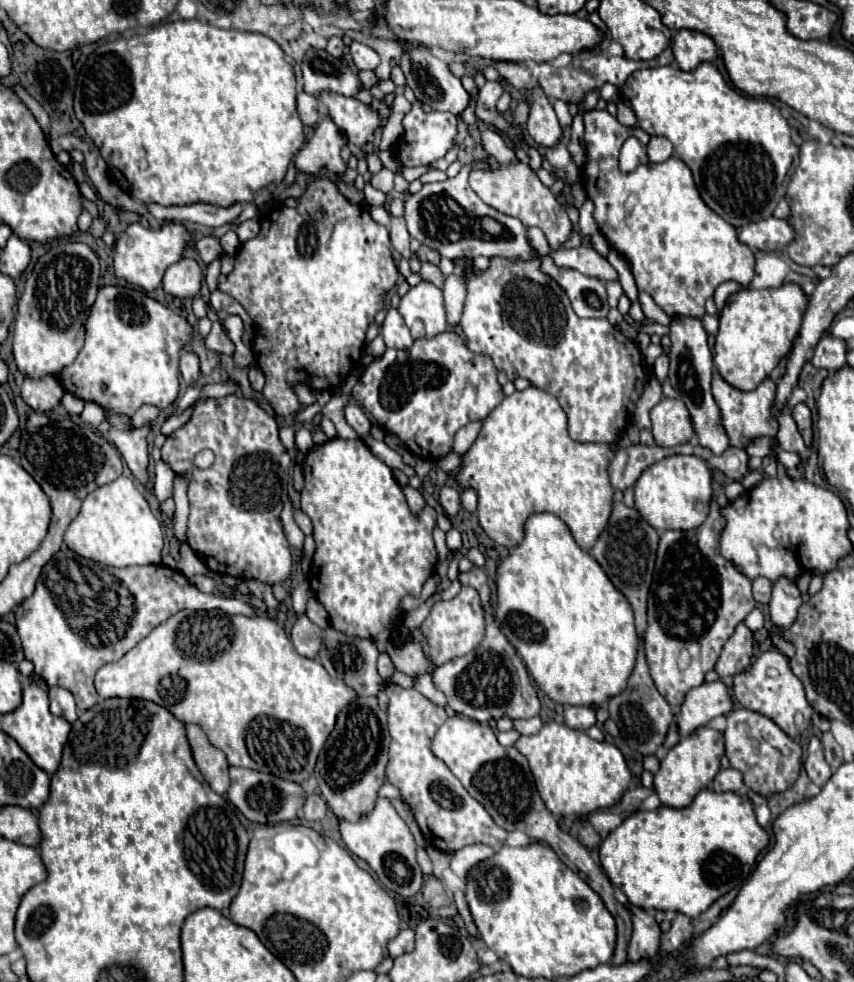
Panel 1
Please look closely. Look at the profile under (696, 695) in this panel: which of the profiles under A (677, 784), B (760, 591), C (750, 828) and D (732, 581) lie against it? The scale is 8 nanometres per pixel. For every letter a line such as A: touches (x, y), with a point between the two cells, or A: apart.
A: touches (694, 730)
B: apart
C: apart
D: touches (688, 691)

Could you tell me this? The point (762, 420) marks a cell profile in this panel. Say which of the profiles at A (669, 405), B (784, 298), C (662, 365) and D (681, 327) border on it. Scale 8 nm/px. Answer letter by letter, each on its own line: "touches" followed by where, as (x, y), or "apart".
A: apart
B: touches (737, 387)
C: apart
D: touches (720, 409)

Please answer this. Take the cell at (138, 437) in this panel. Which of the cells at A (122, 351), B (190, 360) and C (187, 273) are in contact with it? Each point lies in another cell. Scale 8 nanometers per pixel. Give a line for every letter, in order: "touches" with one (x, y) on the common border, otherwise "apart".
A: touches (116, 413)
B: apart
C: apart

